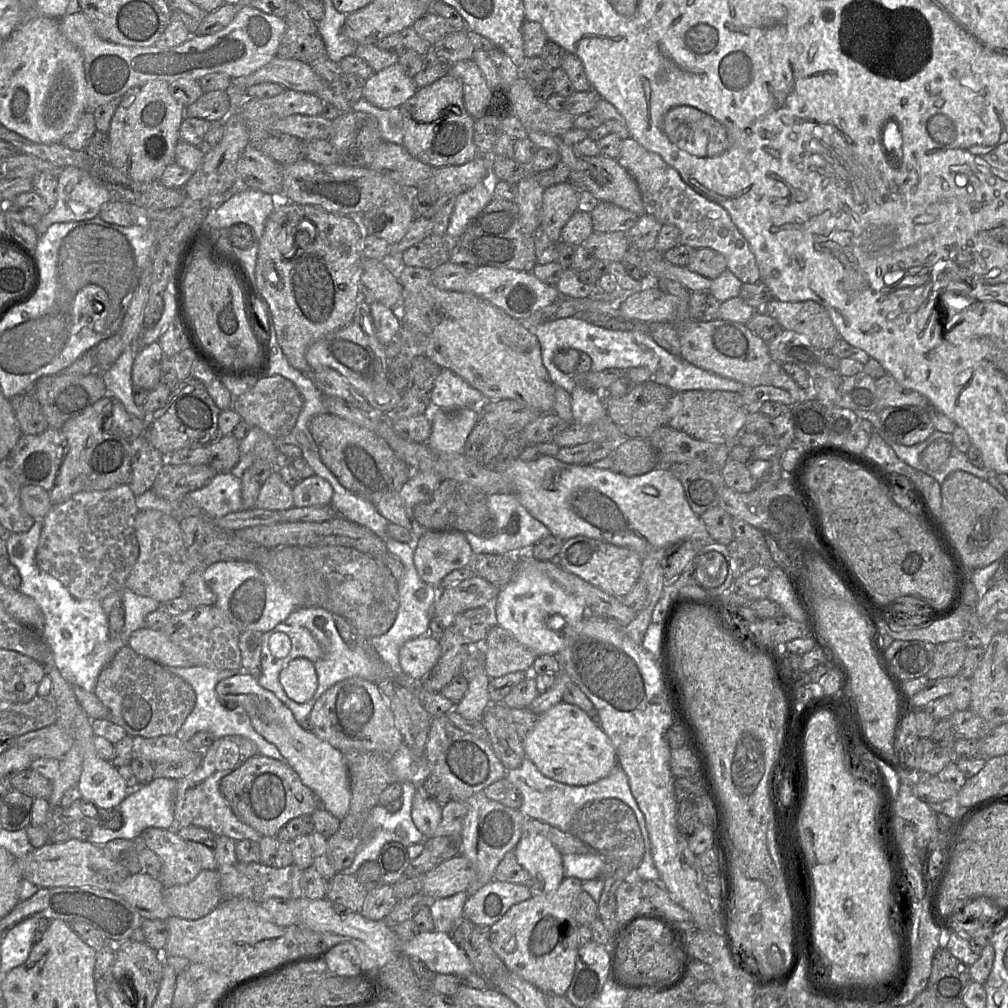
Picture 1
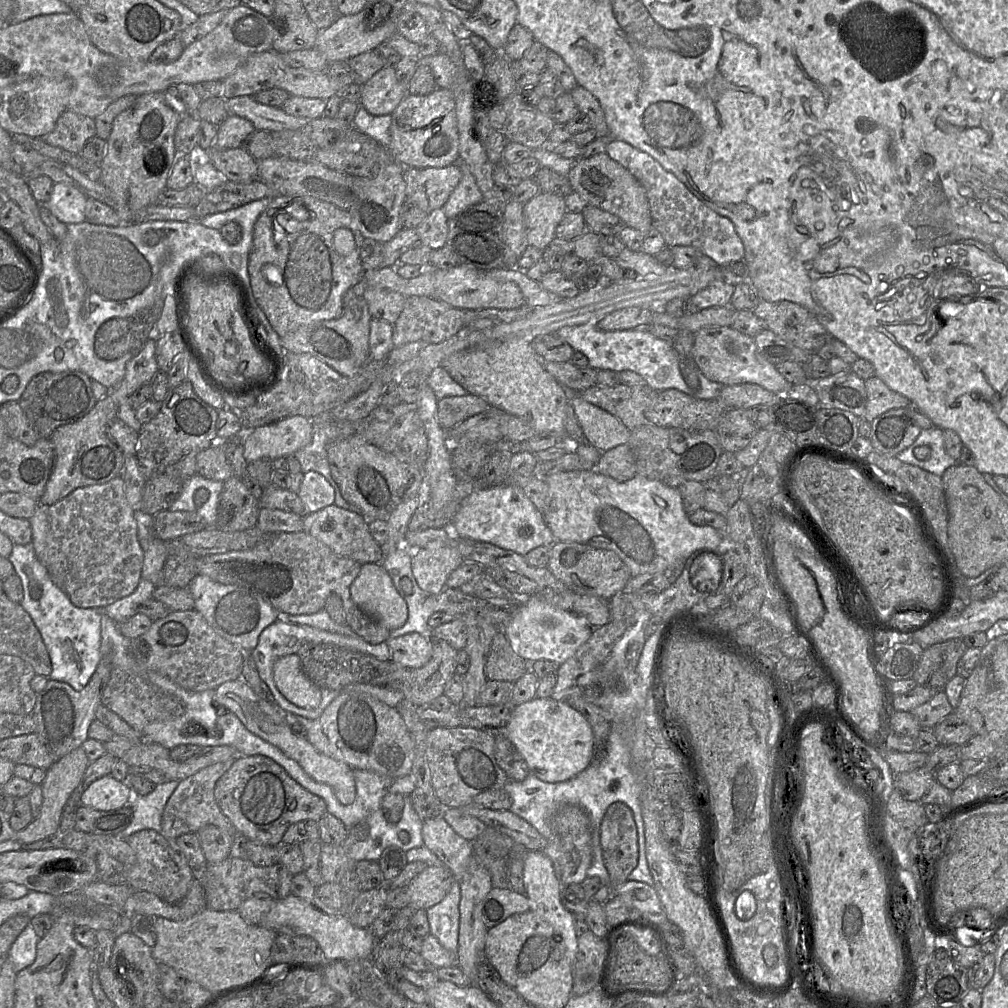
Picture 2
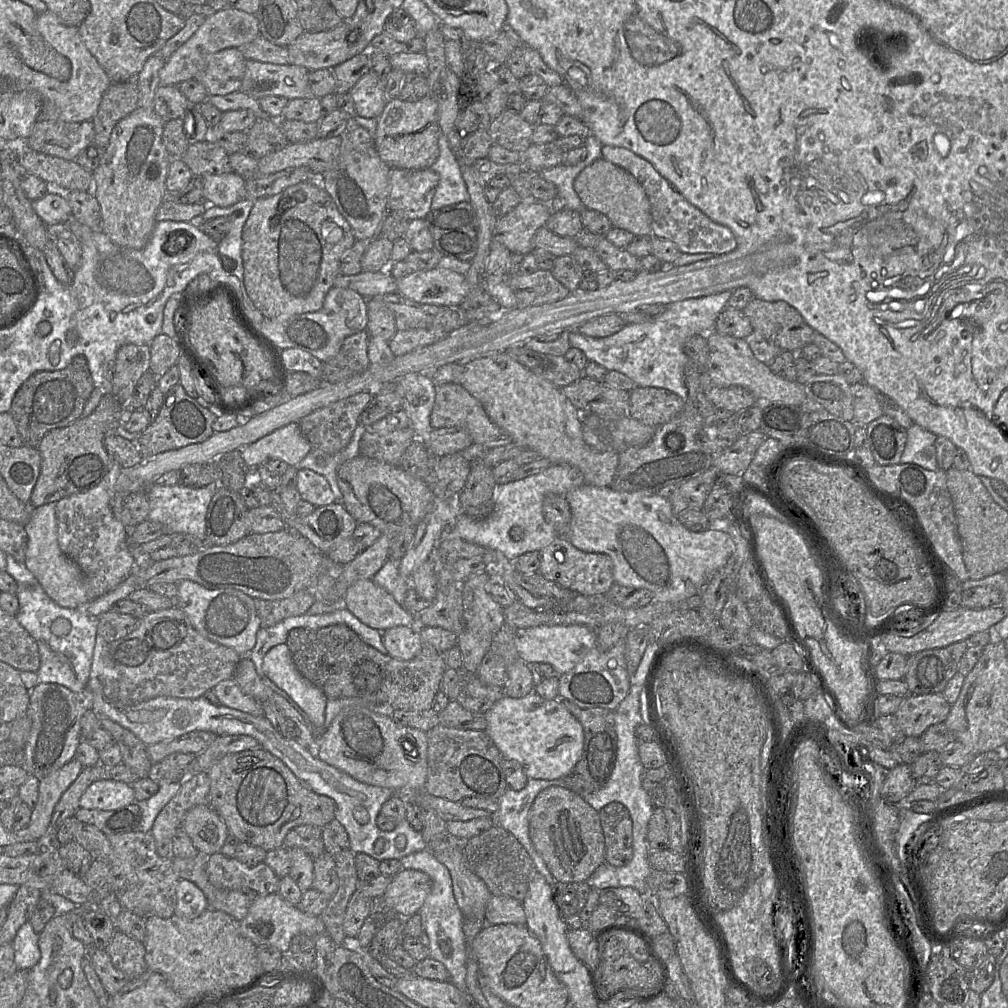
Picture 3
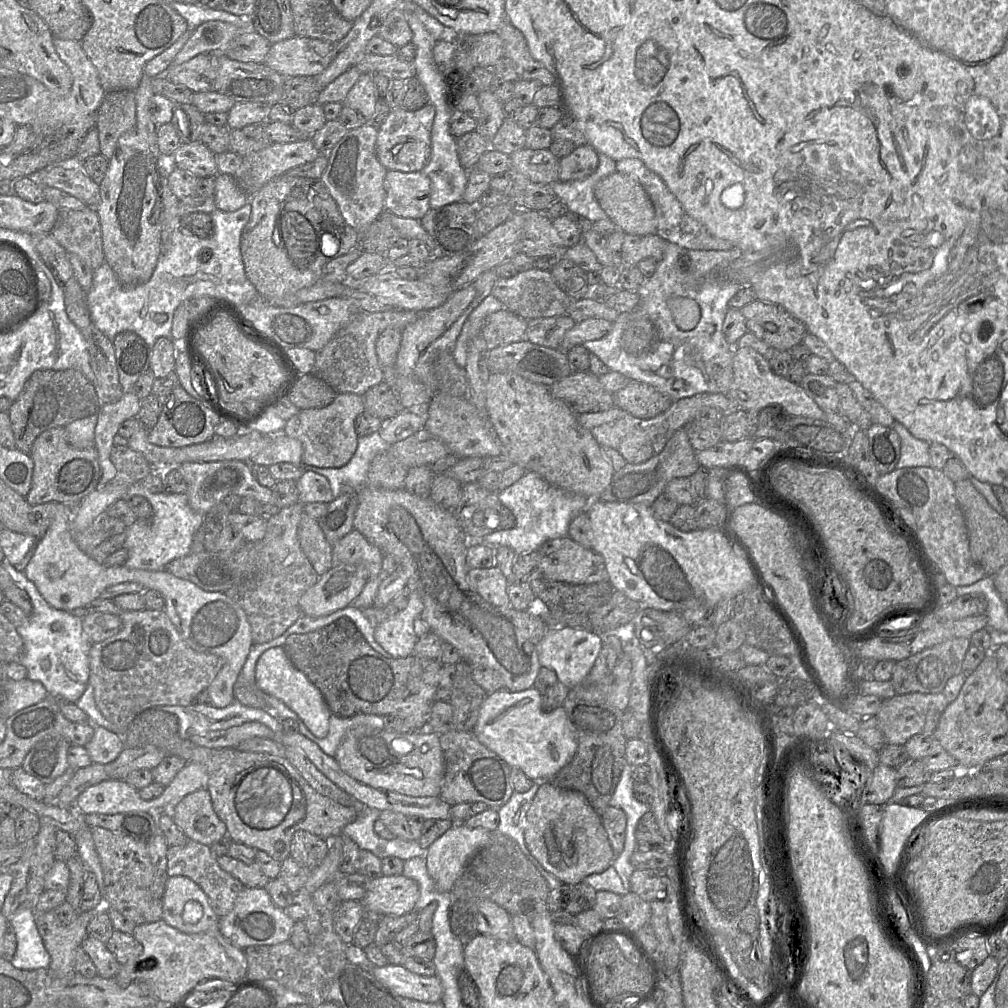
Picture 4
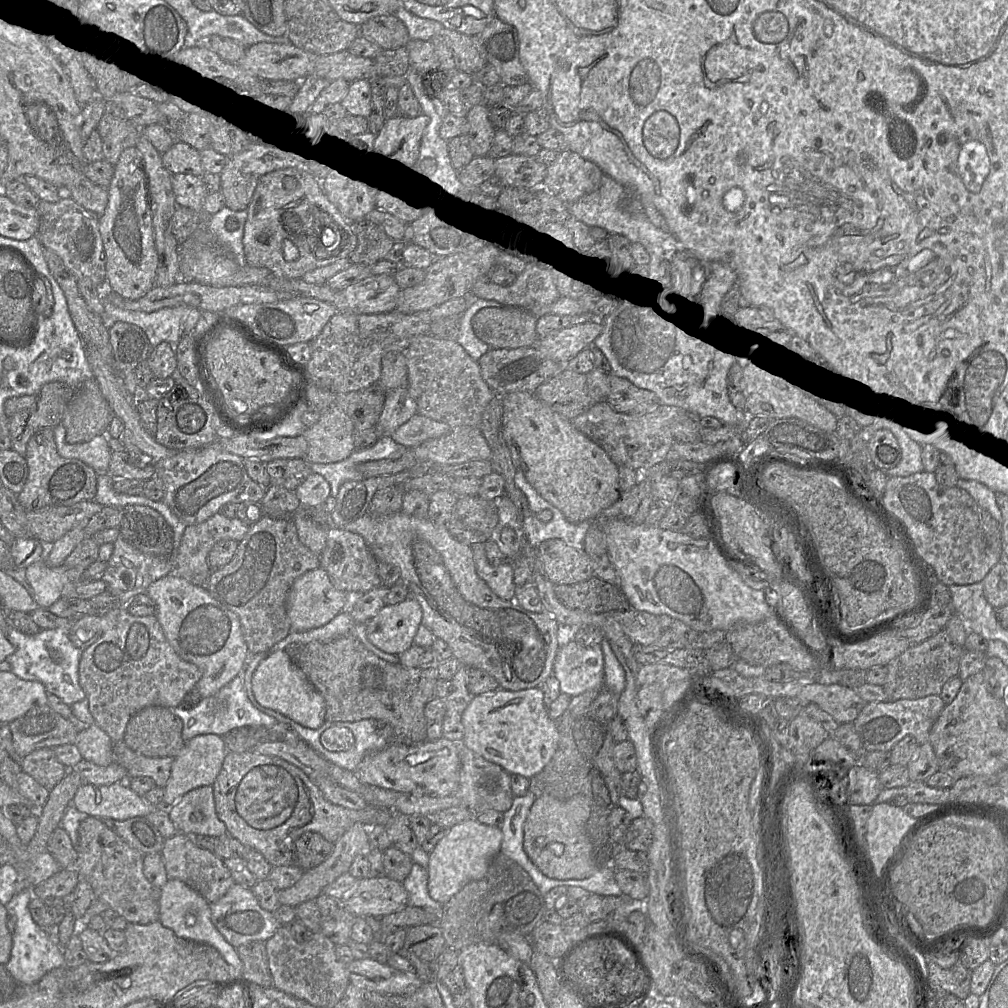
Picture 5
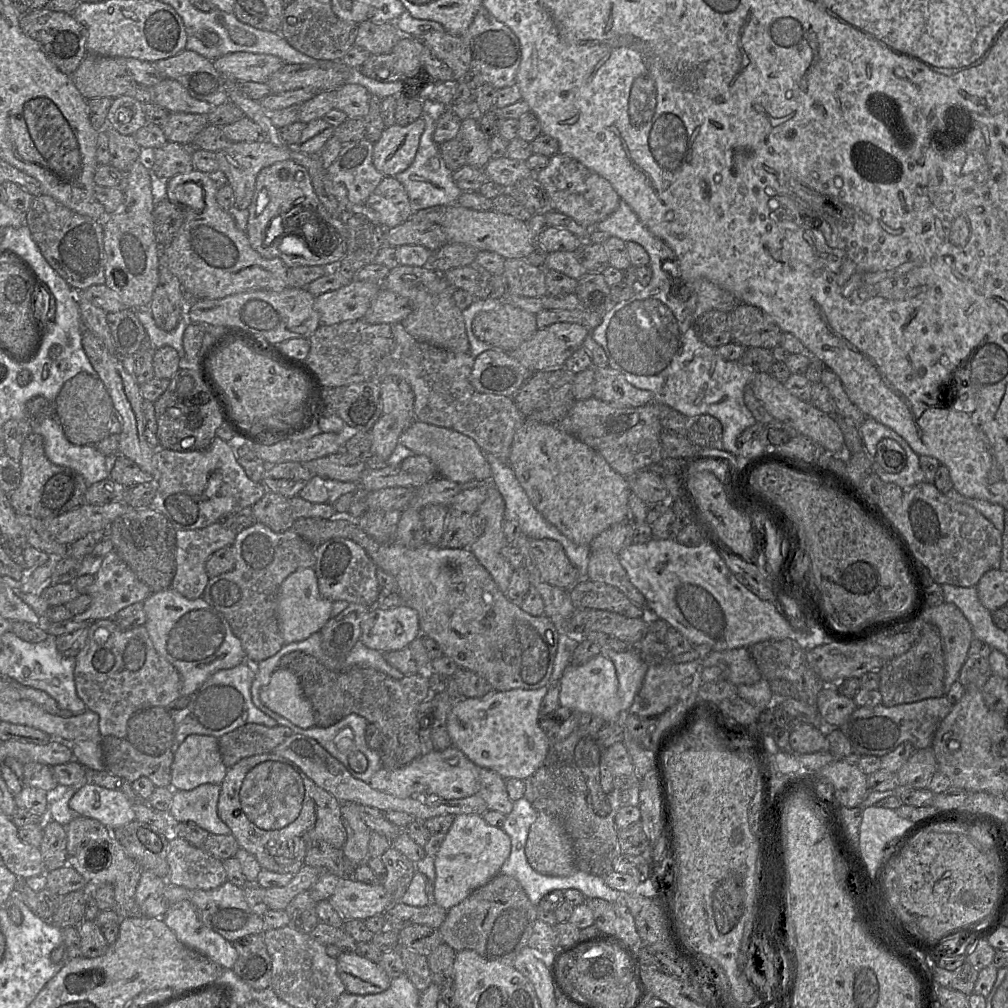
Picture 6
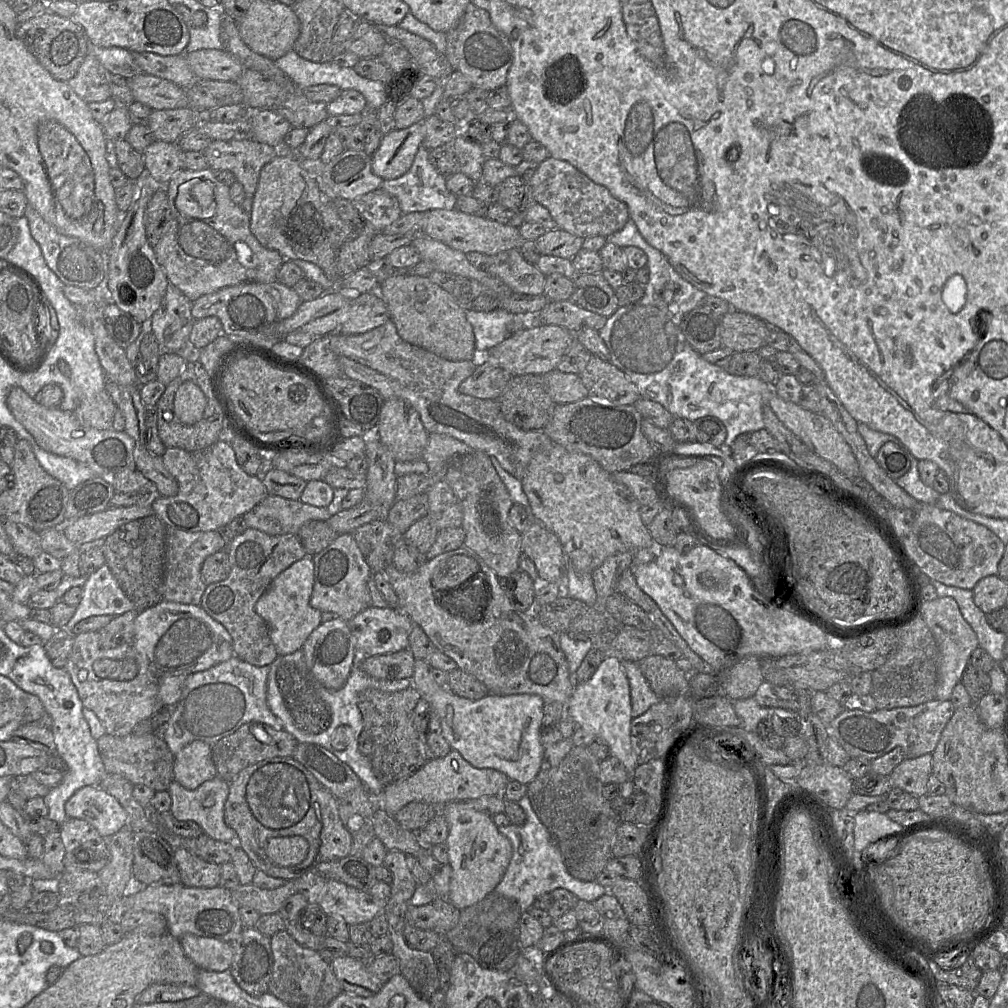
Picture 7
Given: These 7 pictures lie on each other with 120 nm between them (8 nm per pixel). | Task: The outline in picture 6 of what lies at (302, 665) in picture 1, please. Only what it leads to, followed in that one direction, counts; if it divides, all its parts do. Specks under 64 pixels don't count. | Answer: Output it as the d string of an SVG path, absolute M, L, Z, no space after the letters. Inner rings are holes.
M279 668L272 674L270 682L261 688L260 699L267 708L303 729L315 726L311 705L304 697L296 676L288 670Z

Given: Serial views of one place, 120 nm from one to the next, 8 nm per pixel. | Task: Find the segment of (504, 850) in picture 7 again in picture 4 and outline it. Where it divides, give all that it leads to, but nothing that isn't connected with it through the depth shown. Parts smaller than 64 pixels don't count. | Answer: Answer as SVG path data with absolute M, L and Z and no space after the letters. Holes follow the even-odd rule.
M454 824L430 845L424 857L437 890L450 892L473 854L489 842L491 834L484 828Z

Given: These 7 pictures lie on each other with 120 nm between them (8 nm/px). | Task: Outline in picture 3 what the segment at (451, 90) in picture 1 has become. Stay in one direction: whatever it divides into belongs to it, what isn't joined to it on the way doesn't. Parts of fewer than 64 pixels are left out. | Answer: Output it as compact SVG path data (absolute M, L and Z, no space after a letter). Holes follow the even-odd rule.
M431 95L416 102L404 101L400 98L388 100L378 117L375 134L375 148L379 157L393 169L422 170L430 168L439 156L438 139L441 130L437 111L438 104Z

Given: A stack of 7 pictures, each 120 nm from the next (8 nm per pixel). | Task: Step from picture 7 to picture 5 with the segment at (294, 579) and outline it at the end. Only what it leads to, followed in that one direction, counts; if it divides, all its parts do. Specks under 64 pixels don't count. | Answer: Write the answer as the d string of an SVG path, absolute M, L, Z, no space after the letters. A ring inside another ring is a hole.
M320 567L298 577L287 597L290 632L305 632L327 624L342 611L346 594L333 586L326 571Z

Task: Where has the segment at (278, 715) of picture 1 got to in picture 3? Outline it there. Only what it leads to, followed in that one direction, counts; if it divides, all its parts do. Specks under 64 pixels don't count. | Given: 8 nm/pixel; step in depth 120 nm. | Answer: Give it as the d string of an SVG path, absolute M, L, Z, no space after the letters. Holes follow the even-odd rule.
M234 678L219 682L213 692L221 705L253 716L263 716L262 705L254 698L244 694Z

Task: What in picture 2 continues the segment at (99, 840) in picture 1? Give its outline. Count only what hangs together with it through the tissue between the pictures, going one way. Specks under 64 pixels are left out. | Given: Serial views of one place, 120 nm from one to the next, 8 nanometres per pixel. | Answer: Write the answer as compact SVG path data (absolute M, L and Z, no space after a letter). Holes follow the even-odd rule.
M171 780L156 784L151 793L144 796L133 796L133 818L124 830L114 835L115 838L125 841L133 833L144 829L160 832L164 807L178 783L179 780Z

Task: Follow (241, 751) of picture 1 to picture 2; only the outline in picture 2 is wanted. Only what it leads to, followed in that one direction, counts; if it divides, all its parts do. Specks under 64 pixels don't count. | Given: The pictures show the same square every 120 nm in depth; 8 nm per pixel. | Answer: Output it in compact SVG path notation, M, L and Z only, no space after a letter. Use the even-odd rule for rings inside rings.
M234 759L207 766L195 774L180 780L178 786L169 797L162 814L160 833L167 840L173 841L184 833L196 833L206 825L214 825L230 836L238 834L231 821L222 813L215 796L214 788L217 780L231 767Z

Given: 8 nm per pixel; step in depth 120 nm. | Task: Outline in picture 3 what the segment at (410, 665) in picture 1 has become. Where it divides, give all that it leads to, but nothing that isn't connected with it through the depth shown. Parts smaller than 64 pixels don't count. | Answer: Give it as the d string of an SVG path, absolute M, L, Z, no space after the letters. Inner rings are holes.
M397 626L381 633L388 655L395 659L412 660L424 647L417 627Z

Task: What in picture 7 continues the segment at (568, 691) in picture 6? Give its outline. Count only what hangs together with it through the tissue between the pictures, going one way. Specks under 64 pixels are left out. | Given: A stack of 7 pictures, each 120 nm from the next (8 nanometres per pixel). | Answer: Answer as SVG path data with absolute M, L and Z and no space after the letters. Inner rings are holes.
M608 653L587 681L575 683L566 705L566 715L574 721L576 727L603 739L609 747L609 754L624 765L631 779L637 760L630 741L632 713L629 681L620 661L617 655Z

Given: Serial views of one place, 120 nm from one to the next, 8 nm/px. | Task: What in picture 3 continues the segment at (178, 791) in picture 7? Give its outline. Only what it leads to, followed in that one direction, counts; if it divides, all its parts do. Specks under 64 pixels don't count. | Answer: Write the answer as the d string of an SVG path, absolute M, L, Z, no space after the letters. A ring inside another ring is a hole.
M210 805L191 808L184 817L182 827L194 847L207 855L220 852L229 835L226 824Z

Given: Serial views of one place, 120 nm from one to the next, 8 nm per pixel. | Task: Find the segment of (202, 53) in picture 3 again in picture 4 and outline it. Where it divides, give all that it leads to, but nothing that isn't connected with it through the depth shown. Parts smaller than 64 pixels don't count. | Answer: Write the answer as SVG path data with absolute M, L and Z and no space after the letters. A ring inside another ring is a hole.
M208 21L199 25L172 65L181 65L202 53L222 53L223 49L241 33L236 25L222 21Z

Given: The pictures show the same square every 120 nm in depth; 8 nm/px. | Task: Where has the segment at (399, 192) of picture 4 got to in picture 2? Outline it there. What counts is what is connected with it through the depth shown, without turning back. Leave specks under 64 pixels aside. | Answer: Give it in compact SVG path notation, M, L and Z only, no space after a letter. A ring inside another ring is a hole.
M458 165L447 167L405 167L403 180L406 200L425 213L442 208L460 182L462 173Z

